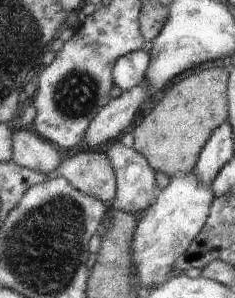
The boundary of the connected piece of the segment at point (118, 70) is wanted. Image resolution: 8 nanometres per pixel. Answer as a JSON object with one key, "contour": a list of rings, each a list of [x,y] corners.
{"contour":[[[143,50],[128,54],[115,67],[115,82],[124,91],[130,92],[142,85],[151,68],[152,56]]]}

